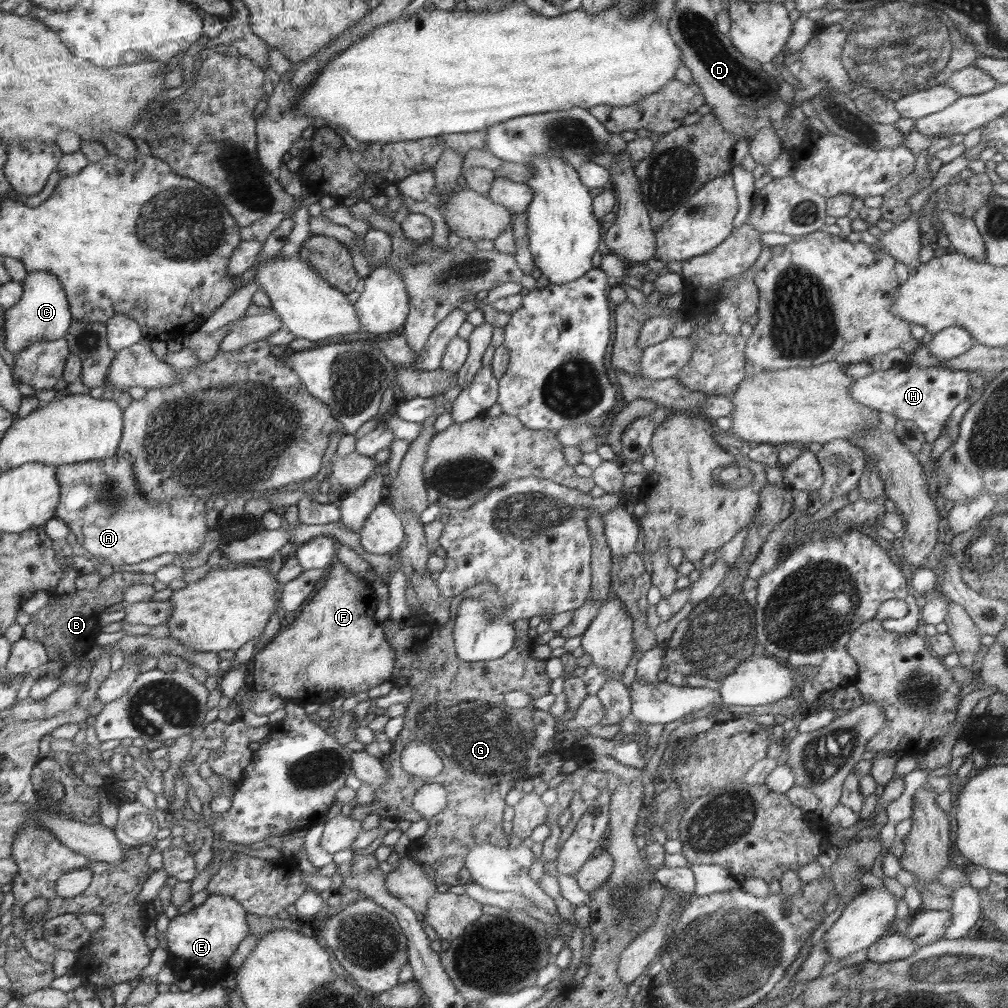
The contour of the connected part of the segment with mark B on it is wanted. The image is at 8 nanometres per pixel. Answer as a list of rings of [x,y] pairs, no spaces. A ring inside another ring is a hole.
[[[128,571],[113,572],[101,578],[93,590],[76,590],[76,596],[59,596],[52,599],[52,603],[41,608],[28,619],[24,627],[23,636],[42,643],[46,647],[49,662],[56,662],[58,668],[67,666],[76,659],[88,655],[95,647],[96,636],[100,636],[100,605],[118,607],[124,603],[124,589],[134,584],[152,585],[156,577],[154,574],[134,573]]]

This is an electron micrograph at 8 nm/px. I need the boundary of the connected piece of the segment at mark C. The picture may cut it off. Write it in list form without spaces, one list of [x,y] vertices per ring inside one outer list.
[[[30,272],[21,280],[23,294],[20,300],[6,312],[6,348],[13,355],[20,355],[29,344],[37,341],[64,339],[74,322],[70,301],[56,276],[48,272]]]

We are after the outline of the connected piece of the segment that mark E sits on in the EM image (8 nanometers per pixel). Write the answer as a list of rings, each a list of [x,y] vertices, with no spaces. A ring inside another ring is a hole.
[[[209,895],[201,905],[192,906],[188,912],[180,912],[170,920],[166,931],[168,965],[176,977],[190,978],[195,984],[211,984],[250,932],[247,910],[235,897]]]

